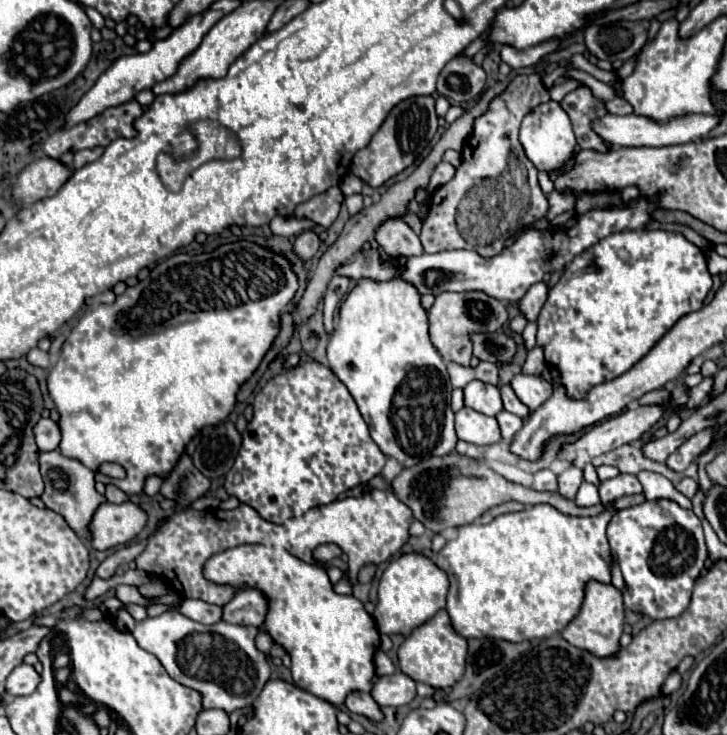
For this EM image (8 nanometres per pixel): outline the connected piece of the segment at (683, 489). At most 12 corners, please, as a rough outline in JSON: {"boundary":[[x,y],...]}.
{"boundary":[[683,478],[675,488],[687,498],[697,492],[697,480]]}

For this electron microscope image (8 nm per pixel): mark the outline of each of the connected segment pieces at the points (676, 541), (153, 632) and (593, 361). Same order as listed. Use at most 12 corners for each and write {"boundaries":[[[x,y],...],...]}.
{"boundaries":[[[673,500],[619,510],[607,542],[623,604],[677,618],[707,560]],[[179,610],[137,622],[137,644],[203,710],[251,706],[269,680],[255,626]],[[615,232],[549,290],[537,344],[569,396],[703,306],[683,234]]]}

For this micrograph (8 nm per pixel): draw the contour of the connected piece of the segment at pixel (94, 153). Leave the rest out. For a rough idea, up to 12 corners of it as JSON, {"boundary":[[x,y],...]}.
{"boundary":[[101,148],[79,150],[73,166],[81,168],[101,156]]}

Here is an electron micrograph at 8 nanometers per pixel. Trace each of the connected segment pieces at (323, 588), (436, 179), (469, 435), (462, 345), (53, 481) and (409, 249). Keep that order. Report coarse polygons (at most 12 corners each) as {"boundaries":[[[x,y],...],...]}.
{"boundaries":[[[283,548],[211,556],[205,576],[273,596],[293,682],[343,708],[371,692],[377,624]],[[439,162],[431,174],[429,190],[447,184],[455,174],[449,162]],[[463,406],[455,414],[459,440],[477,446],[501,440],[497,420]],[[441,292],[429,336],[445,362],[469,366],[469,332],[507,324],[485,292]],[[39,450],[41,500],[85,540],[105,498],[95,474],[57,450]],[[403,220],[375,232],[389,256],[423,254],[419,236]]]}

